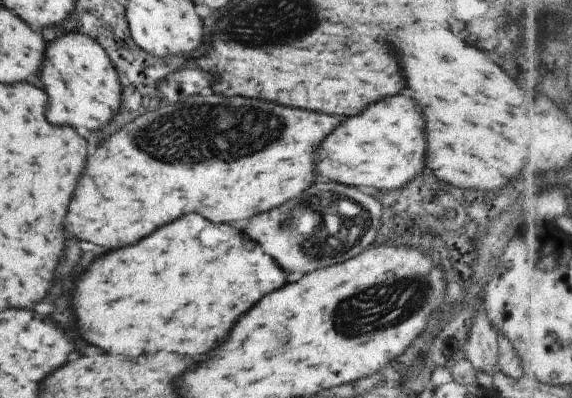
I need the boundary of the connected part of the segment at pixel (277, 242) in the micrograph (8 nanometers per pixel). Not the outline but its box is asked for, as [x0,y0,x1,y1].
[243,181,383,273]

